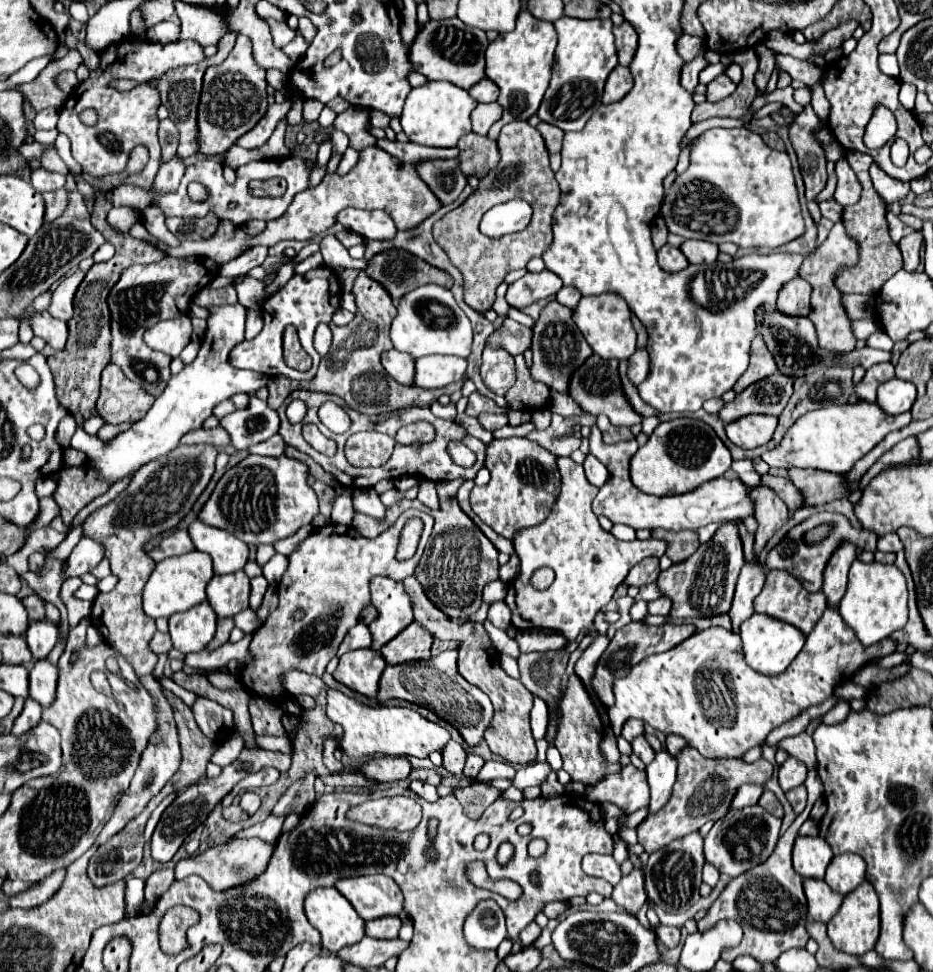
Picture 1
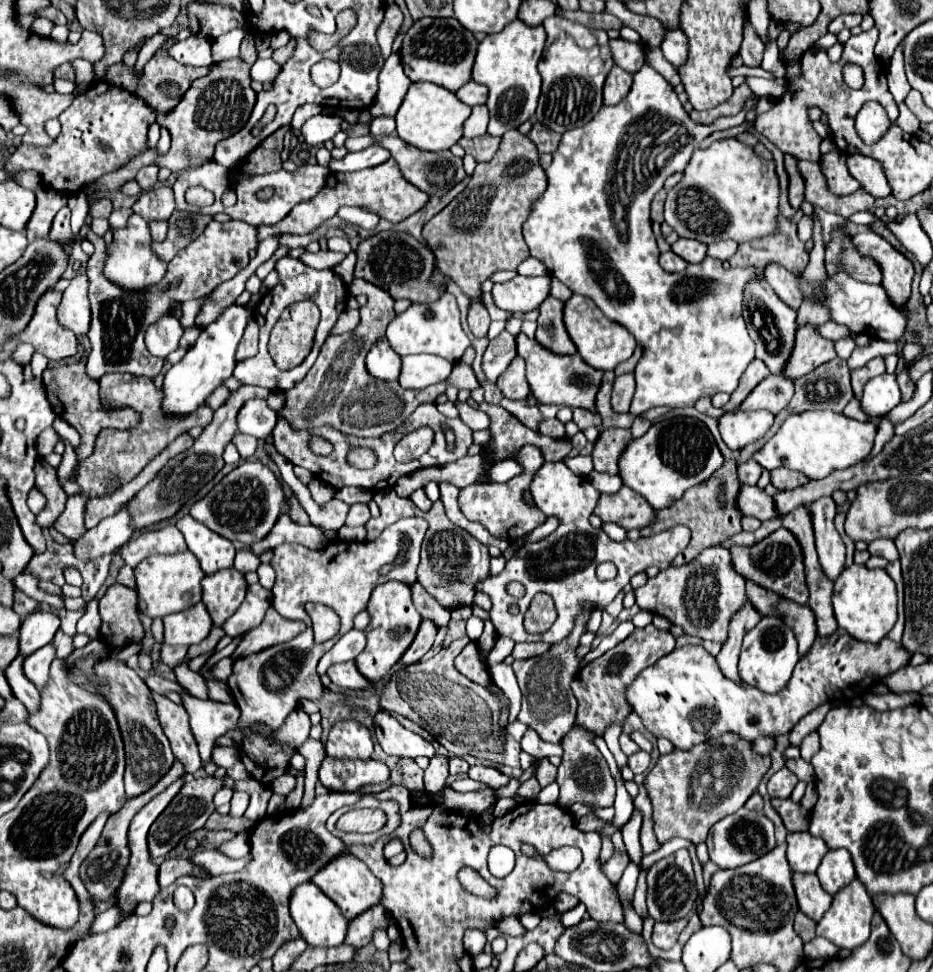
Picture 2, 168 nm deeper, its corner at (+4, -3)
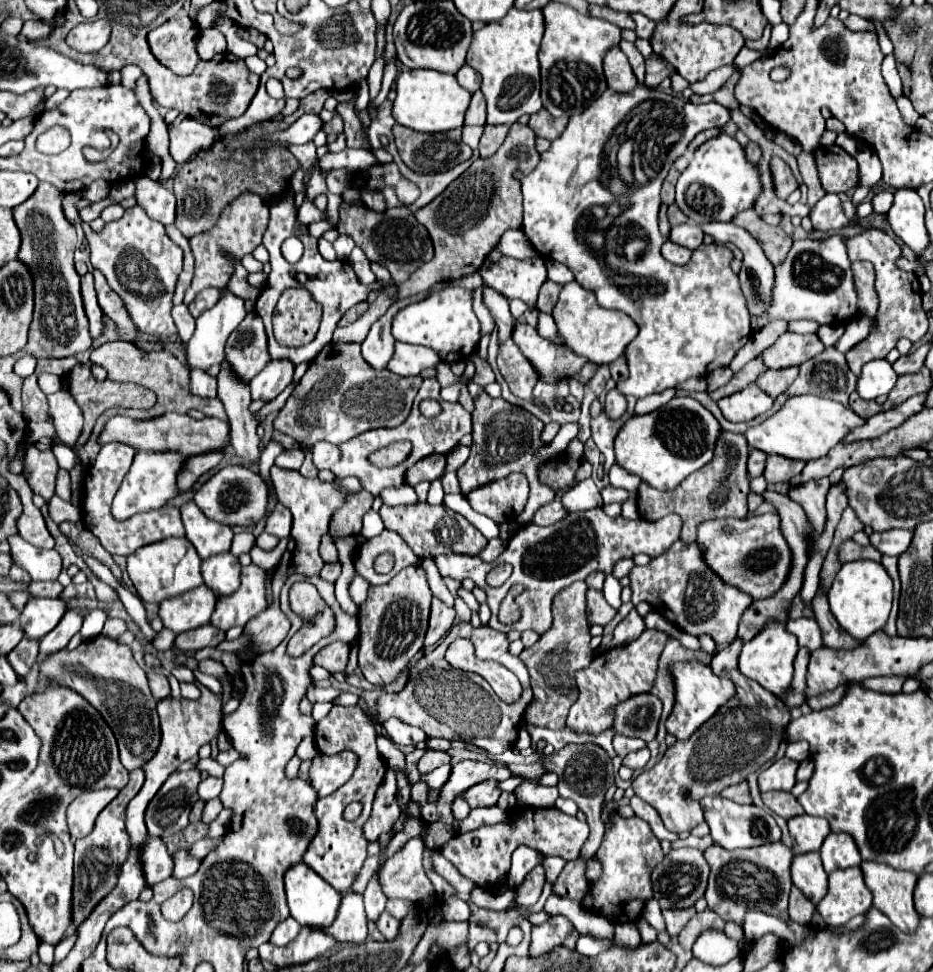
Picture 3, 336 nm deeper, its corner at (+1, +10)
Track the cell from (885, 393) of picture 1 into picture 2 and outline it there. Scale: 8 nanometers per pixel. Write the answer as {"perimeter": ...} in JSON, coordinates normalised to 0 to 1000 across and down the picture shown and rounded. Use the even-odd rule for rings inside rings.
{"perimeter":[[[946,385],[929,393],[923,420],[929,428],[942,430],[949,428],[953,422],[957,422],[964,414],[966,414],[966,401],[959,391],[959,385]]]}

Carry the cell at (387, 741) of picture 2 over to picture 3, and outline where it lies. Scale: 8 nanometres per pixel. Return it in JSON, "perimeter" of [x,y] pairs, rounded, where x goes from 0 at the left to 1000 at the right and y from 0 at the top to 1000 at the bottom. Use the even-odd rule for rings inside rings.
{"perimeter":[[[416,740],[412,744],[412,750],[416,752],[416,758],[427,766],[446,766],[446,764],[458,760],[452,750],[442,748],[442,746],[437,746],[437,744],[429,742],[429,740]]]}

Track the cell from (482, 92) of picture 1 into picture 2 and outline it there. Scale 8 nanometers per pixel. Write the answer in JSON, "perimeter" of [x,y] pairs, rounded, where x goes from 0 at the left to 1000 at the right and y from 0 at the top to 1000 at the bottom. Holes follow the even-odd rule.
{"perimeter":[[[501,84],[498,88],[494,88],[490,93],[490,101],[503,109],[511,109],[511,107],[520,107],[522,105],[522,97],[524,93],[511,84]]]}

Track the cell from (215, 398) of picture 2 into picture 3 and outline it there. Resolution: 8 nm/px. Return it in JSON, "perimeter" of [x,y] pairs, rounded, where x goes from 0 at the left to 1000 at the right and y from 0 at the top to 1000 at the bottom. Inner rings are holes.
{"perimeter":[[[204,380],[204,404],[212,408],[232,408],[232,390],[214,380]]]}

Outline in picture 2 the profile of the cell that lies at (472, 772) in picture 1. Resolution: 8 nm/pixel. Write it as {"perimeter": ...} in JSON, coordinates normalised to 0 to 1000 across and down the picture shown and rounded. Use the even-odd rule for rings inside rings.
{"perimeter":[[[481,776],[481,794],[486,798],[494,798],[494,796],[501,796],[503,792],[503,786],[496,782],[496,780],[490,780],[486,776]]]}

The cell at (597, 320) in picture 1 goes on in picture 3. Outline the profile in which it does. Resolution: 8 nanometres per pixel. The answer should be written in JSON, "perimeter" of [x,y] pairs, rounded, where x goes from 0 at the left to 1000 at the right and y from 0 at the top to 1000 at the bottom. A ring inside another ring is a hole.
{"perimeter":[[[617,289],[607,291],[602,295],[592,326],[596,330],[598,343],[605,349],[607,357],[611,357],[617,365],[628,367],[632,373],[641,373],[641,376],[652,376],[660,371],[669,363],[671,355],[684,345],[682,332],[671,322],[643,316],[639,312],[639,303],[624,297]]]}

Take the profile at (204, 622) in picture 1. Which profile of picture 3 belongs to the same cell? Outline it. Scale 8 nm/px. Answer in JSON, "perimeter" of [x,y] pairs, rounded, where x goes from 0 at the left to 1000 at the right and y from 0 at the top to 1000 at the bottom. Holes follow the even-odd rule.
{"perimeter":[[[221,602],[199,608],[189,614],[180,614],[171,620],[169,635],[176,645],[186,651],[197,651],[217,645],[225,639],[232,624],[232,610]]]}

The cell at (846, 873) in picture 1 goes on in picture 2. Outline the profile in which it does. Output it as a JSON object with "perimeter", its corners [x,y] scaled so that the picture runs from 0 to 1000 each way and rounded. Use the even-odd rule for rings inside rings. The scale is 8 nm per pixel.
{"perimeter":[[[904,872],[889,874],[876,893],[876,901],[880,912],[889,920],[897,920],[912,905],[916,905],[916,891],[914,891],[912,879]]]}

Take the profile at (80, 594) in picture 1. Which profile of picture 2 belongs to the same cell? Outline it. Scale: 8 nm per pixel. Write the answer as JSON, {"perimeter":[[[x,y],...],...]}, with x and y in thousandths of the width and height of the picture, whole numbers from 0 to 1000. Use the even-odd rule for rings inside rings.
{"perimeter":[[[20,591],[20,593],[14,597],[14,601],[16,601],[20,607],[29,609],[33,615],[38,615],[38,617],[42,617],[42,619],[53,619],[57,626],[59,626],[59,623],[63,623],[61,615],[59,615],[57,611],[44,609],[44,607],[40,605],[40,599],[42,599],[40,595],[35,595],[35,593],[29,593],[29,591]]]}

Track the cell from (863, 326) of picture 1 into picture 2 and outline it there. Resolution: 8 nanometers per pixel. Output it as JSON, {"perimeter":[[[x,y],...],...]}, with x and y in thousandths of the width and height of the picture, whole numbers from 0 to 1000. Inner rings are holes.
{"perimeter":[[[886,331],[886,333],[880,333],[878,335],[878,342],[884,344],[889,350],[901,350],[901,348],[910,348],[912,346],[912,340],[897,333],[897,331]]]}

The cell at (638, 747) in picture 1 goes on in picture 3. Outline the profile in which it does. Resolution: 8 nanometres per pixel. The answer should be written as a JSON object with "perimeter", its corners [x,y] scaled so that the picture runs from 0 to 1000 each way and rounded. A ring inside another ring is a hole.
{"perimeter":[[[690,769],[690,771],[686,771],[686,773],[680,773],[680,775],[673,775],[673,777],[669,779],[667,787],[675,789],[677,793],[688,793],[688,791],[692,789],[695,781],[697,781],[697,773],[695,773],[695,771]]]}

